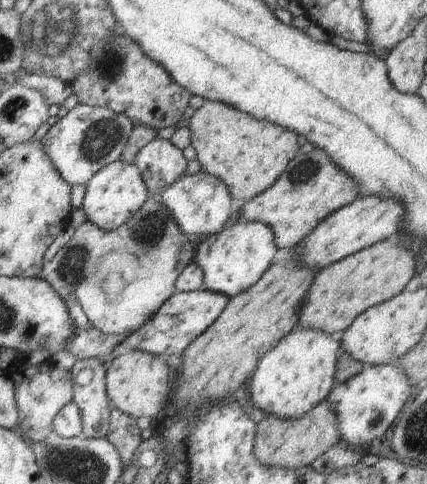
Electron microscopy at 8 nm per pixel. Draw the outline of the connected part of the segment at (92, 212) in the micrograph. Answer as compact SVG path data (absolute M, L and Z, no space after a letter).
M122 160L112 162L96 172L85 185L82 210L86 220L105 231L116 230L126 224L132 218L132 214L136 214L136 210L140 210L140 206L148 200L149 195L136 165Z

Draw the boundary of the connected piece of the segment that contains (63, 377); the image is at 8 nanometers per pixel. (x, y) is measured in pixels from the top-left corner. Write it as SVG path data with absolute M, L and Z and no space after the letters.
M24 355L17 357L5 373L14 384L18 407L18 431L31 443L47 439L54 430L52 422L56 414L74 400L72 370L64 370L51 362L26 364Z

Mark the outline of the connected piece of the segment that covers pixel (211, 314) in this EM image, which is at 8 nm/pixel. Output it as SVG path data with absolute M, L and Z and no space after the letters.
M190 291L175 292L156 310L156 314L149 318L132 335L122 340L122 343L116 347L116 355L123 351L148 352L159 357L164 354L168 356L181 357L186 347L198 338L200 334L210 326L220 313L224 310L228 297L212 291Z

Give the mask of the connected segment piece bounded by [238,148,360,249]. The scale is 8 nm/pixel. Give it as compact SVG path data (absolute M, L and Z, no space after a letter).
M315 148L309 153L298 152L270 188L238 204L238 220L245 223L263 222L272 229L277 248L291 249L300 244L330 213L352 204L360 196L359 191L358 184L350 180L324 150Z

